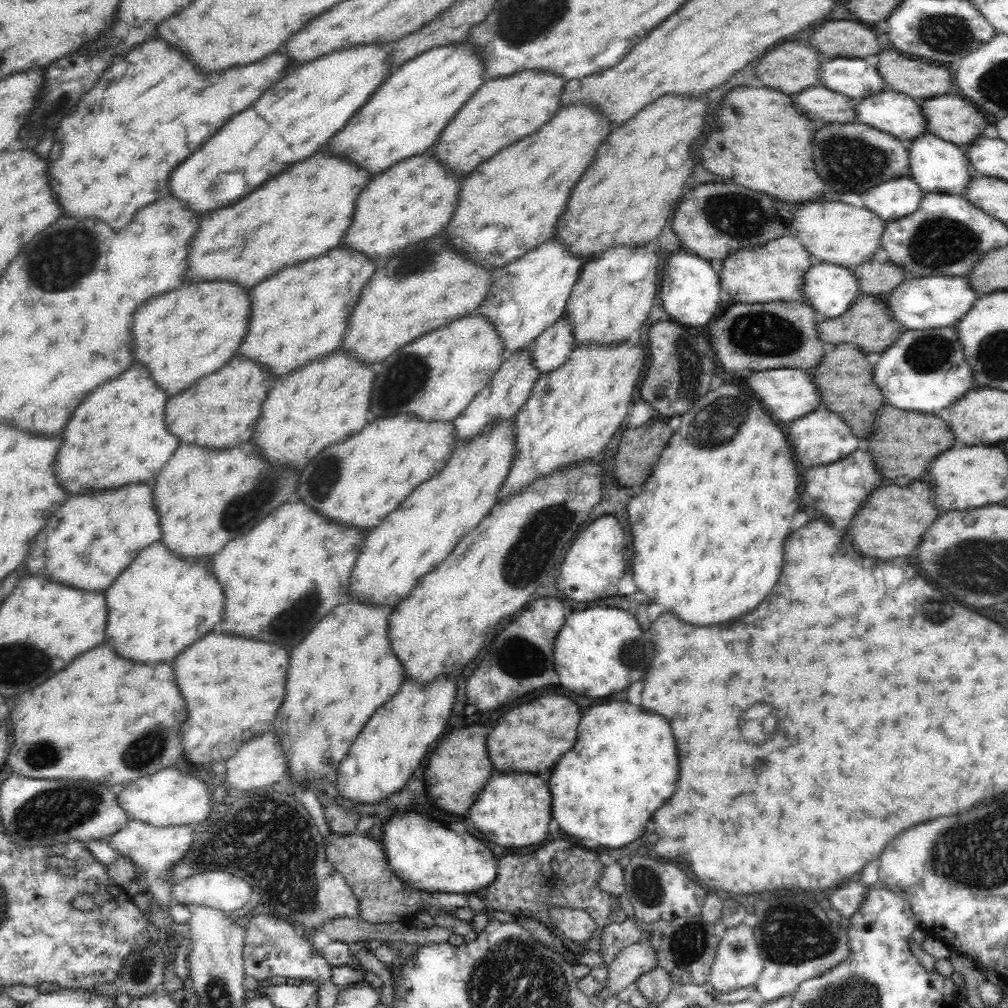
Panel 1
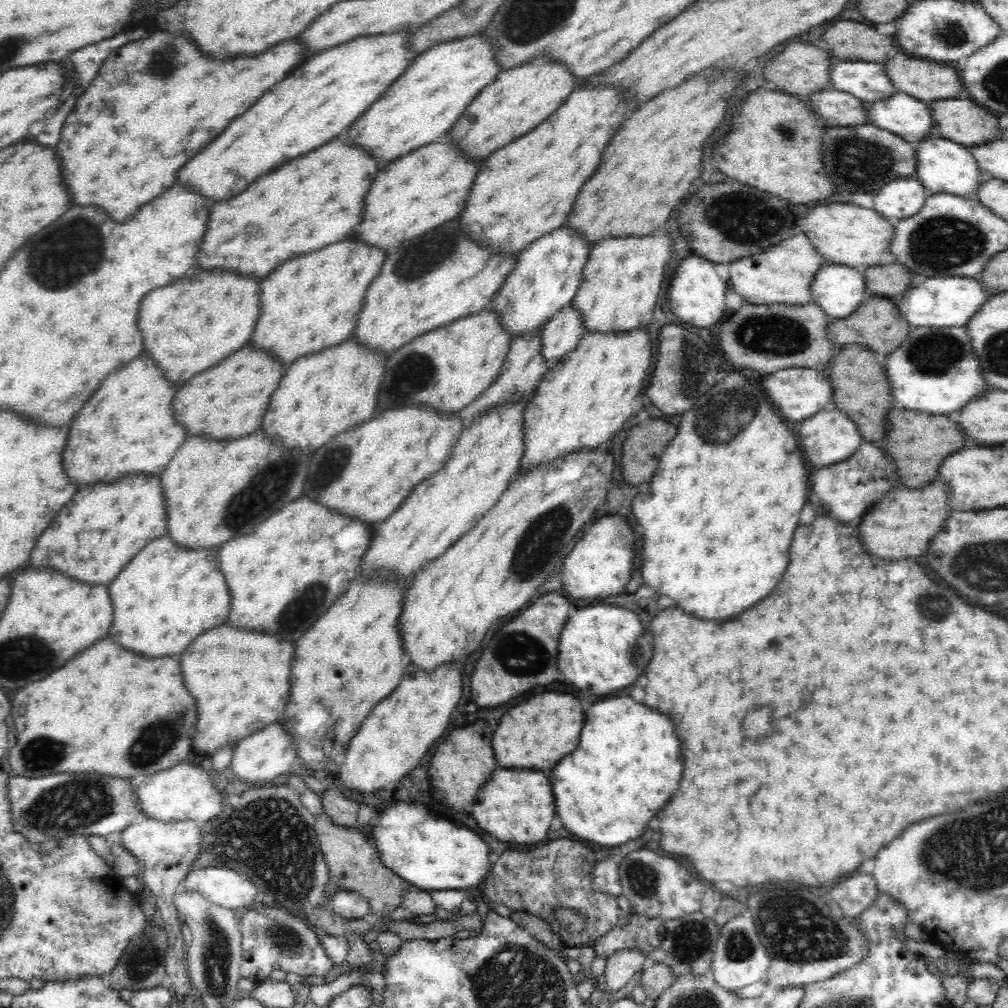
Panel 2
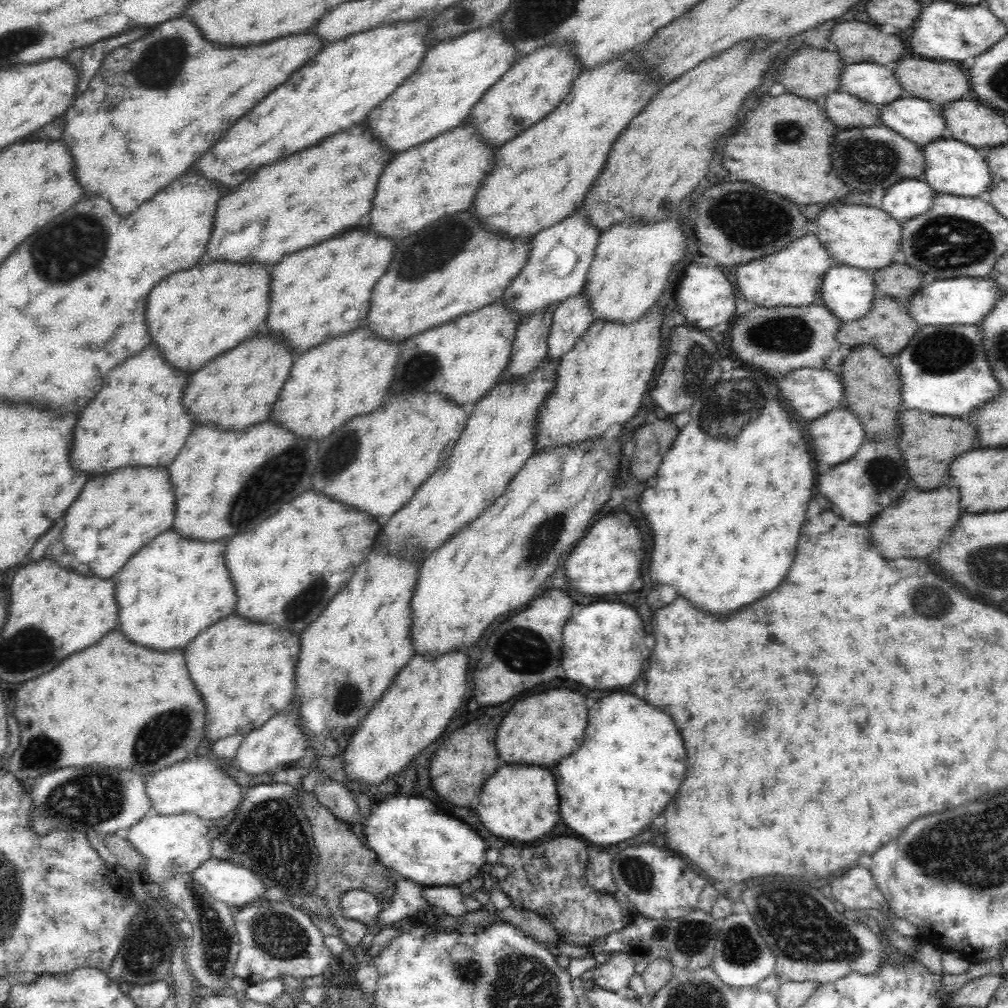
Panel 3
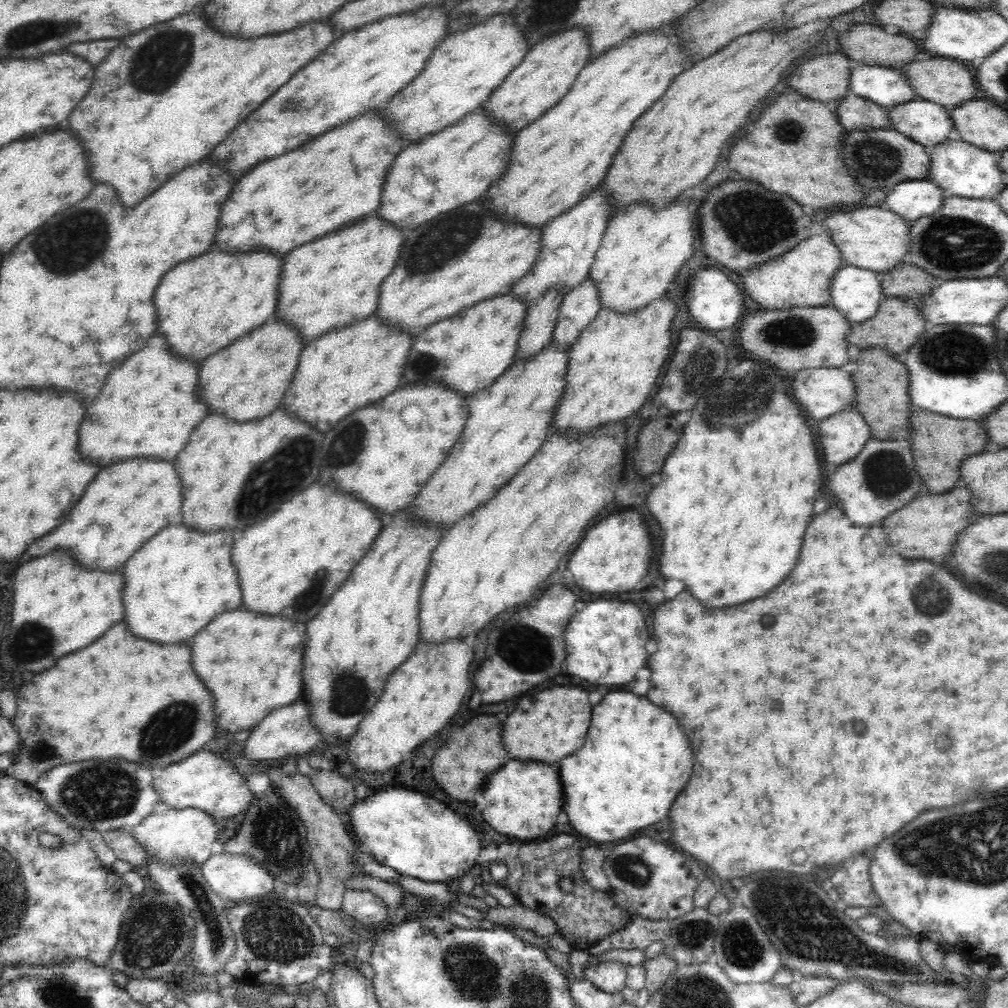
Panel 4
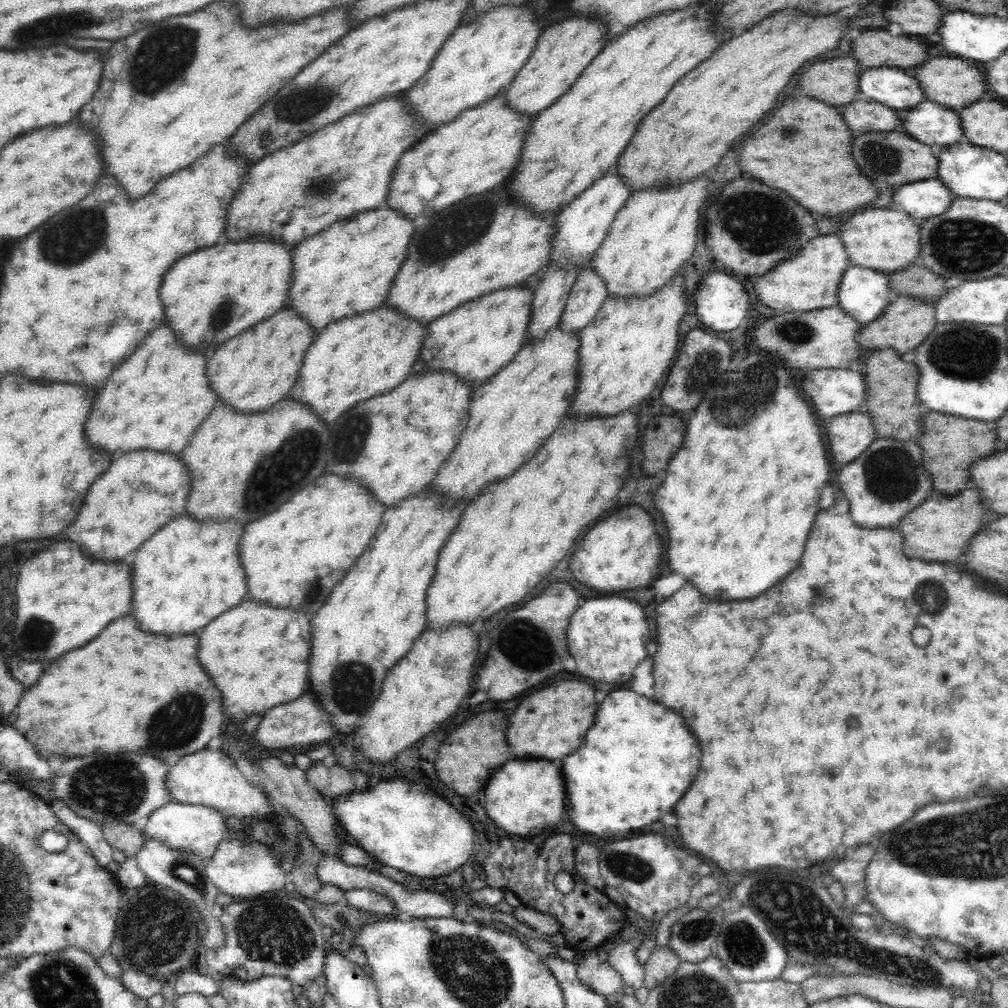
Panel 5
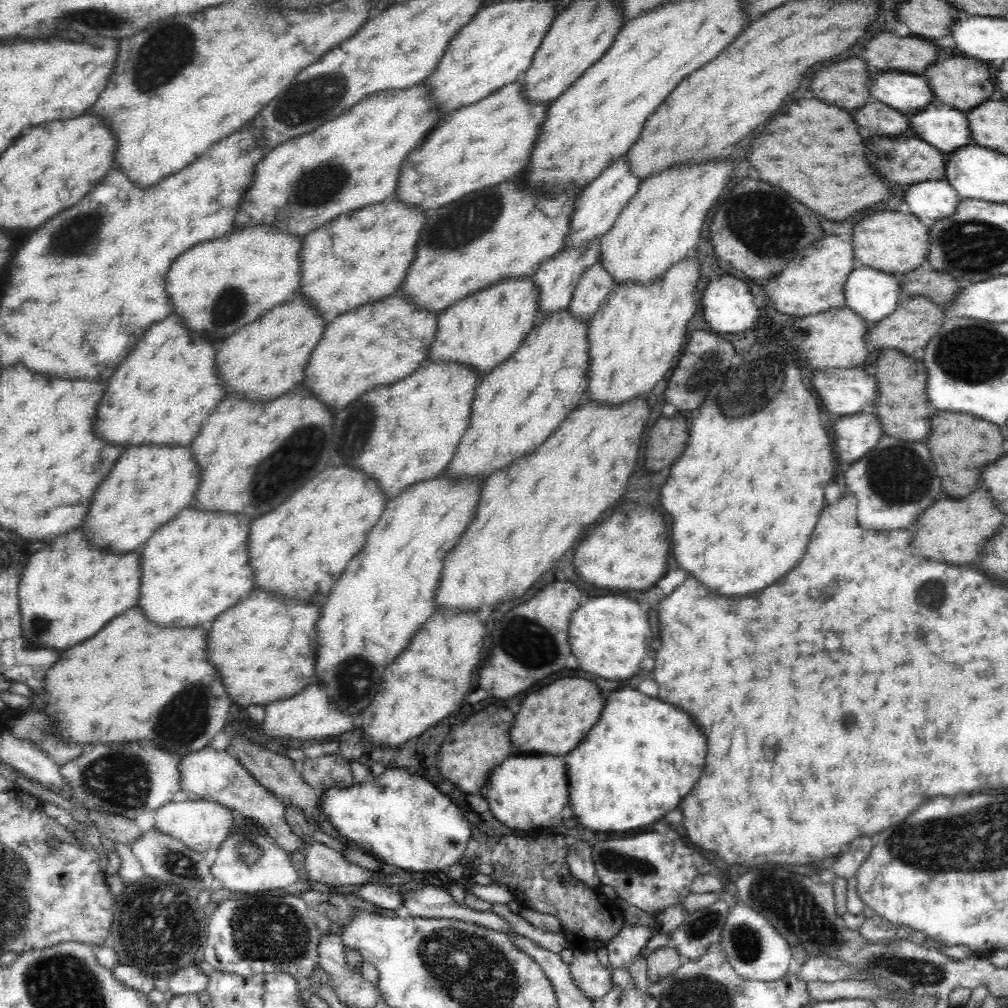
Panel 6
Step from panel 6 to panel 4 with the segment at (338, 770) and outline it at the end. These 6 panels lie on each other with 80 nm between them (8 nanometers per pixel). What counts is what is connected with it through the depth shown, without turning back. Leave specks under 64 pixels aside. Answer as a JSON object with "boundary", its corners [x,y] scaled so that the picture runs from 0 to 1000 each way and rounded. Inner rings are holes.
{"boundary":[[[324,761],[314,767],[310,766],[307,771],[321,797],[328,800],[337,810],[339,807],[347,807],[347,802],[353,794],[351,778],[347,772],[340,771]]]}

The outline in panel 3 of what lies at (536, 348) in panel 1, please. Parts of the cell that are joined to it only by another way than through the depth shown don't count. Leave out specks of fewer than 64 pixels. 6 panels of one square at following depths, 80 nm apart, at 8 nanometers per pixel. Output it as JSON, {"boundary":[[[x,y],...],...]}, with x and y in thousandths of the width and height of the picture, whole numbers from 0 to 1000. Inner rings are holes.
{"boundary":[[[577,290],[557,300],[548,312],[543,333],[543,353],[555,358],[559,351],[569,345],[571,338],[588,318],[587,307]]]}

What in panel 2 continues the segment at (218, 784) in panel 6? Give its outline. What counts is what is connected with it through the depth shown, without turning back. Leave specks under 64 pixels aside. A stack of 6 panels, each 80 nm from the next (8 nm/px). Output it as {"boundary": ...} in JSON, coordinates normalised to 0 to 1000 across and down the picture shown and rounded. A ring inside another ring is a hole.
{"boundary":[[[177,757],[165,764],[144,770],[133,778],[133,791],[137,793],[139,808],[149,813],[165,814],[191,813],[200,818],[218,808],[218,788],[208,776],[208,768],[192,758]]]}

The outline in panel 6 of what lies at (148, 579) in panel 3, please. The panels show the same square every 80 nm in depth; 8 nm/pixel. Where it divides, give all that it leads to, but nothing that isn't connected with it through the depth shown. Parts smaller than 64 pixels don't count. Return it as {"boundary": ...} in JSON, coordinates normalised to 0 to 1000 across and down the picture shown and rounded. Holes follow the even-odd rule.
{"boundary":[[[191,500],[182,505],[173,516],[169,516],[167,520],[163,520],[161,524],[157,524],[157,528],[152,530],[139,546],[139,573],[140,583],[137,585],[136,601],[140,603],[141,608],[149,615],[157,615],[157,619],[177,619],[177,623],[188,622],[205,622],[220,607],[224,607],[225,603],[240,595],[245,589],[252,585],[253,576],[250,564],[246,556],[246,547],[244,547],[244,534],[246,534],[246,522],[248,522],[248,514],[246,512],[238,512],[238,510],[224,510],[224,508],[199,508],[193,506]]]}

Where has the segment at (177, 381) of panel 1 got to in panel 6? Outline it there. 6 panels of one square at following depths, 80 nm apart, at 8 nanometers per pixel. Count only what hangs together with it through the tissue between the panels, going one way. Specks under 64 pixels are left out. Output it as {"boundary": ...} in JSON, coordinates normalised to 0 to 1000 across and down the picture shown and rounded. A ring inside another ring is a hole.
{"boundary":[[[256,223],[254,226],[230,227],[227,231],[215,237],[192,243],[192,246],[185,248],[181,254],[177,254],[173,258],[173,262],[169,264],[169,270],[165,274],[165,278],[169,278],[169,298],[173,298],[173,310],[181,310],[181,313],[185,313],[185,317],[188,317],[188,325],[196,325],[196,329],[204,329],[204,333],[208,333],[208,337],[230,333],[236,325],[248,321],[248,317],[256,317],[256,313],[260,313],[260,310],[266,310],[268,306],[272,306],[272,302],[280,302],[280,298],[288,298],[288,294],[293,294],[292,290],[294,290],[296,278],[298,278],[299,260],[296,252],[298,252],[300,242],[298,242],[298,236],[294,236],[294,234],[278,232],[272,226],[264,226],[262,223]]]}

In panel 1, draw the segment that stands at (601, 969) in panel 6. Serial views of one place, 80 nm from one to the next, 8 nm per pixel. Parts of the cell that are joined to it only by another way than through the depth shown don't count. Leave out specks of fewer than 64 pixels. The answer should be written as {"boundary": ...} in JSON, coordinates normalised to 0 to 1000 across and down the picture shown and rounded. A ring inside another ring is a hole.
{"boundary":[[[643,935],[623,938],[613,946],[611,952],[602,957],[602,984],[610,988],[621,980],[628,980],[637,966],[653,959],[653,945]]]}

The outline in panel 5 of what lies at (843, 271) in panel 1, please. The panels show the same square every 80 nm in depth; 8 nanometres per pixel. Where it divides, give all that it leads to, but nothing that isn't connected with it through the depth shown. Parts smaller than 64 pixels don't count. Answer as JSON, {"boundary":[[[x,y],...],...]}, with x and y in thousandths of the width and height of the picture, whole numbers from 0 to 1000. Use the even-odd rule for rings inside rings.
{"boundary":[[[844,263],[830,286],[831,304],[854,323],[871,316],[884,298],[881,272]]]}

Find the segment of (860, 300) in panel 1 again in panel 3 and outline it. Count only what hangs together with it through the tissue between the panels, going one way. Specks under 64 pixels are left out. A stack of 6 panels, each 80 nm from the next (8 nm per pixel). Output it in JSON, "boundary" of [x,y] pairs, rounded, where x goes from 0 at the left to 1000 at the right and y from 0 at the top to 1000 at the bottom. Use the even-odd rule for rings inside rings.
{"boundary":[[[872,294],[866,298],[863,308],[854,316],[845,319],[834,319],[830,329],[831,340],[848,342],[863,342],[869,344],[878,354],[887,354],[907,333],[907,329],[912,327],[911,320],[902,313],[902,309],[895,304],[889,296]]]}

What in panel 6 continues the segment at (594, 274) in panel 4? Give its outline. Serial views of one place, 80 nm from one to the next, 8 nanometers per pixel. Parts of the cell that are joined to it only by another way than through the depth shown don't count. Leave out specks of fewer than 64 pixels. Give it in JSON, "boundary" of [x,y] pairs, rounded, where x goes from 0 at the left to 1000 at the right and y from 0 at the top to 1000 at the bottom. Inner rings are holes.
{"boundary":[[[722,159],[700,160],[696,163],[677,163],[677,166],[669,164],[667,167],[645,174],[643,179],[636,181],[631,192],[615,209],[605,228],[594,238],[596,250],[593,252],[593,261],[607,275],[609,284],[623,279],[637,283],[648,281],[649,278],[656,276],[669,261],[680,257],[688,246],[696,244],[694,226],[698,224],[698,218],[704,206],[710,202],[712,194],[720,188],[720,183],[726,171],[728,171],[728,165]]]}

